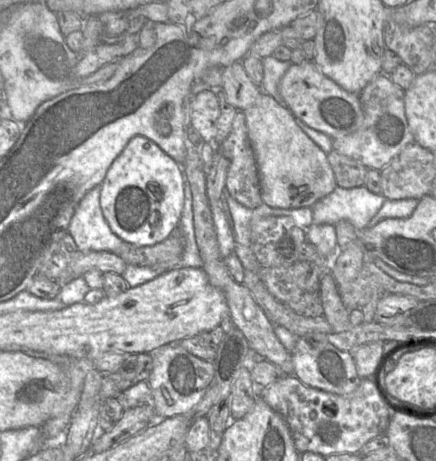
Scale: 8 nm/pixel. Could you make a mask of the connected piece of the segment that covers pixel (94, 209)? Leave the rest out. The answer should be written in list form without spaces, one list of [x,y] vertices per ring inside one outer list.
[[[101,185],[91,189],[78,204],[68,232],[82,252],[114,252],[123,240],[110,229],[100,206]]]

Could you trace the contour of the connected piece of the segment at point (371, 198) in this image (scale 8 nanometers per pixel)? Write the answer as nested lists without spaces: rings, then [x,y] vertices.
[[[337,185],[331,193],[312,206],[313,224],[335,225],[341,220],[347,220],[357,232],[361,231],[368,226],[370,220],[380,210],[385,200],[386,198],[382,194],[370,192],[364,185],[353,188],[342,188]]]

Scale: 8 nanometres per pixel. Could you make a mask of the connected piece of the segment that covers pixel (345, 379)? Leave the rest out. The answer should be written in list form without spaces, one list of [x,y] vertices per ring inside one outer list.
[[[298,338],[292,356],[293,375],[303,384],[337,395],[349,394],[357,389],[360,377],[357,374],[354,359],[350,352],[337,349],[328,342]]]

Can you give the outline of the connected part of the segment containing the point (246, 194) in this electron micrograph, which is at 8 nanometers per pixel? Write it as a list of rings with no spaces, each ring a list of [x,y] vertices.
[[[238,111],[225,140],[216,145],[230,162],[225,187],[229,194],[247,208],[257,208],[263,201],[256,159],[248,138],[245,115]]]

